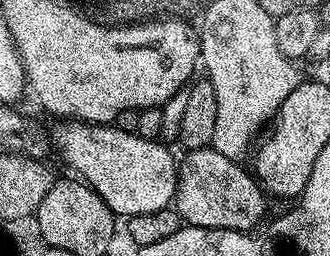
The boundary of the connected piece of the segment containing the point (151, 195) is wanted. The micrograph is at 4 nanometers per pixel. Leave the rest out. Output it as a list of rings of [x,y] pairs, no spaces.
[[[62,120],[51,129],[51,145],[74,169],[76,176],[97,192],[111,212],[121,219],[170,208],[177,196],[178,158],[168,144],[148,141],[135,131],[116,129],[116,124],[86,125]]]

